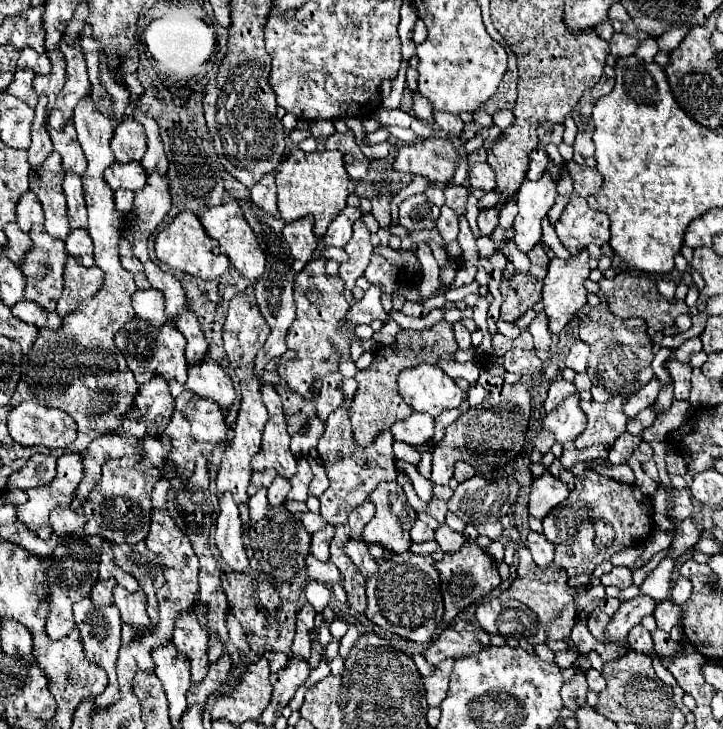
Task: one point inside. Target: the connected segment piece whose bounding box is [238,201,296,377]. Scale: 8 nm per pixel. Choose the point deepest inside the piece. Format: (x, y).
(274, 291)

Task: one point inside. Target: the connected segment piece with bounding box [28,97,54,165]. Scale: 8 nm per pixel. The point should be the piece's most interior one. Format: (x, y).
(41, 147)

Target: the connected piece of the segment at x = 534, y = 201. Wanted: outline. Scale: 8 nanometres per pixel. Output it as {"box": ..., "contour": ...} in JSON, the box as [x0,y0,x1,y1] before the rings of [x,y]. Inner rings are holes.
{"box":[514,165,560,253],"contour":[[[548,165],[546,173],[538,181],[524,179],[518,189],[518,215],[514,221],[514,243],[522,253],[528,253],[536,243],[542,241],[542,219],[554,205],[556,179],[560,177],[560,167]]]}

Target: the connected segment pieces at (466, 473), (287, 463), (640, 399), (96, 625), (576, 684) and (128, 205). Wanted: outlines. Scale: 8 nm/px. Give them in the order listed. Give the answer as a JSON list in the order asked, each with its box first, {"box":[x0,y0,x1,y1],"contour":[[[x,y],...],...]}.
[{"box":[454,463,474,483],"contour":[[[456,463],[456,473],[454,473],[454,479],[458,481],[458,483],[462,483],[462,481],[466,481],[466,479],[470,479],[474,475],[474,467],[472,465],[468,465],[468,463]]]},{"box":[252,385,296,479],"contour":[[[274,385],[262,387],[262,401],[268,409],[268,423],[262,435],[262,449],[252,459],[252,469],[276,469],[278,475],[290,479],[296,473],[296,459],[290,451],[290,435],[286,431],[286,419],[282,415],[282,403]]]},{"box":[624,377,660,419],"contour":[[[654,377],[646,387],[642,387],[636,395],[632,395],[628,399],[628,403],[624,405],[624,413],[634,419],[642,409],[654,405],[658,393],[660,393],[660,381],[658,381],[658,377]]]},{"box":[74,599,122,705],"contour":[[[82,599],[80,603],[74,605],[74,619],[76,619],[76,627],[80,629],[82,635],[82,643],[84,643],[84,655],[86,659],[90,659],[90,663],[102,667],[108,675],[108,687],[104,689],[102,695],[96,697],[96,701],[102,701],[102,705],[110,705],[116,703],[120,699],[118,695],[118,683],[116,683],[116,657],[118,657],[118,649],[120,649],[120,629],[122,629],[122,621],[120,621],[120,613],[114,605],[108,607],[94,607],[90,603],[90,599]]]},{"box":[562,673,588,711],"contour":[[[576,673],[574,679],[570,679],[562,685],[564,707],[570,711],[576,711],[578,707],[582,707],[586,703],[586,693],[588,693],[588,685],[584,679],[584,673]]]},{"box":[114,189,134,213],"contour":[[[118,189],[114,193],[114,203],[116,203],[116,209],[120,213],[128,213],[132,209],[132,201],[134,201],[134,193],[132,191]]]}]

